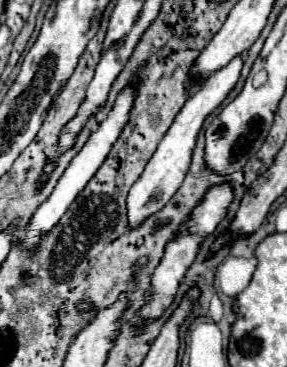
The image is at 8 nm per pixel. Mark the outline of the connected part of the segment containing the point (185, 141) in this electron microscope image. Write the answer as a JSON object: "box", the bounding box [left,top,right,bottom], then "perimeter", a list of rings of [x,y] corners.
{"box":[127,56,243,226],"perimeter":[[[235,56],[225,68],[219,68],[217,72],[213,72],[213,76],[207,76],[197,90],[187,98],[187,102],[183,104],[181,112],[175,116],[173,124],[169,126],[167,134],[163,136],[161,144],[157,146],[157,152],[153,154],[153,158],[149,160],[145,172],[141,174],[141,178],[133,184],[129,196],[127,196],[127,210],[129,210],[129,226],[139,226],[147,216],[159,212],[169,198],[177,192],[177,188],[181,186],[189,164],[191,164],[191,154],[197,142],[197,136],[203,128],[203,122],[211,116],[211,112],[215,108],[221,106],[221,102],[229,96],[229,92],[235,88],[239,76],[241,76],[241,68],[243,68],[243,58]]]}

